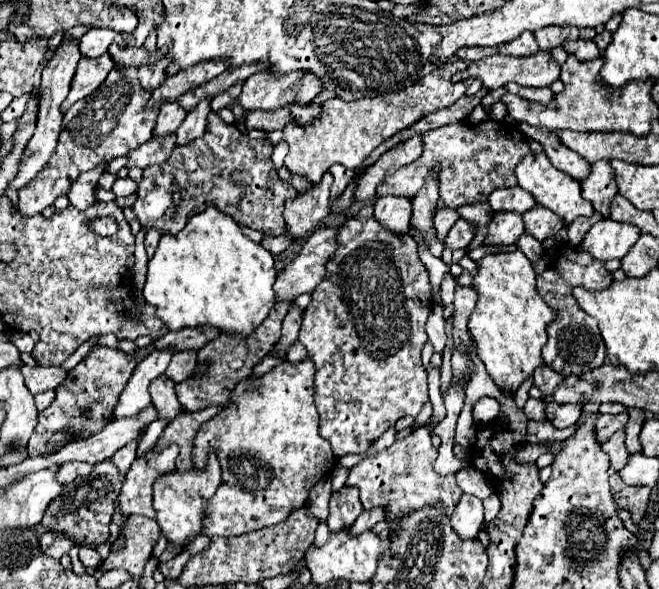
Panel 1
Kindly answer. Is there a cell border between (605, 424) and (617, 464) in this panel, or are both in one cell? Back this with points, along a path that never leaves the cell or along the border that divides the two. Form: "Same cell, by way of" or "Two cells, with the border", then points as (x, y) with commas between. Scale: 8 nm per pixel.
Two cells, with the border (602, 445), (606, 443), (606, 441), (608, 441), (608, 439), (610, 439), (610, 437), (614, 433), (616, 433), (616, 431), (625, 430)

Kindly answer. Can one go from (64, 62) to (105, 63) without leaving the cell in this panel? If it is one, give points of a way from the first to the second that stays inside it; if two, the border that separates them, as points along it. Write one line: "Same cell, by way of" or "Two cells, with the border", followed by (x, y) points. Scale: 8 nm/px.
Two cells, with the border (63, 114), (61, 113), (61, 105), (66, 100), (66, 97), (70, 92), (72, 79), (74, 78), (78, 63), (81, 61), (82, 58)

